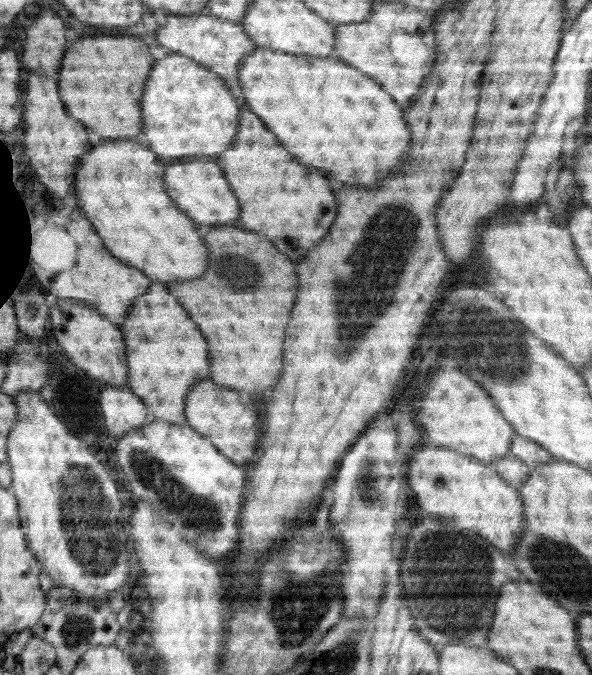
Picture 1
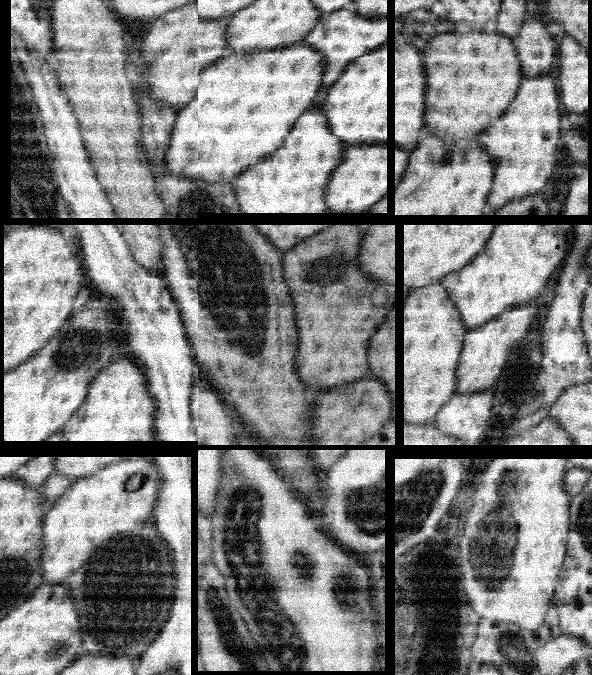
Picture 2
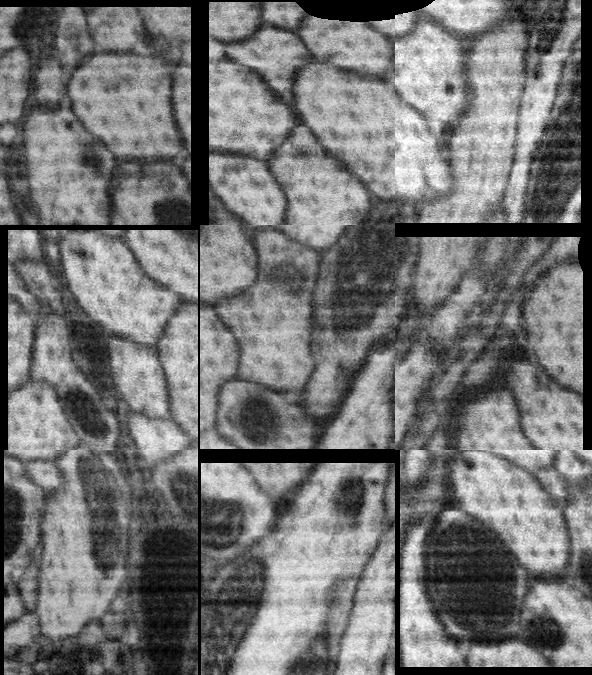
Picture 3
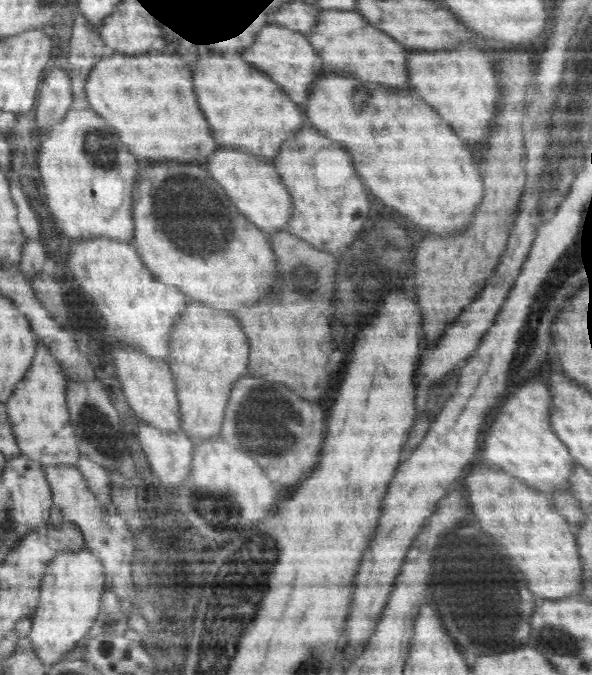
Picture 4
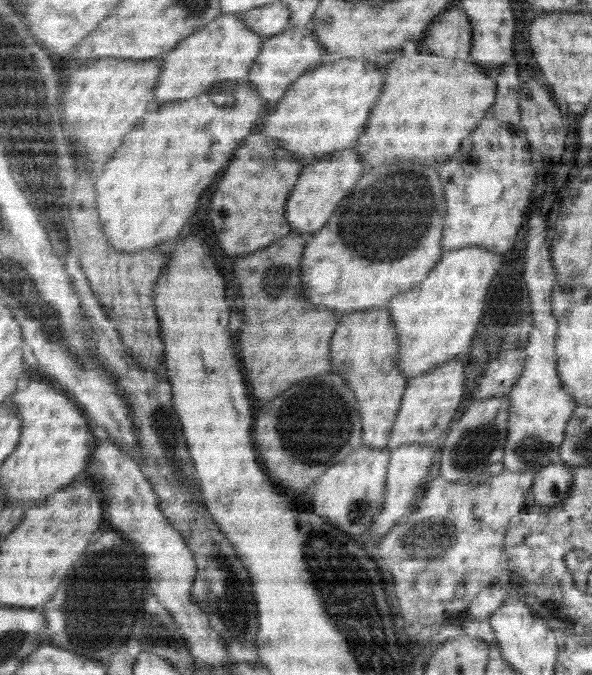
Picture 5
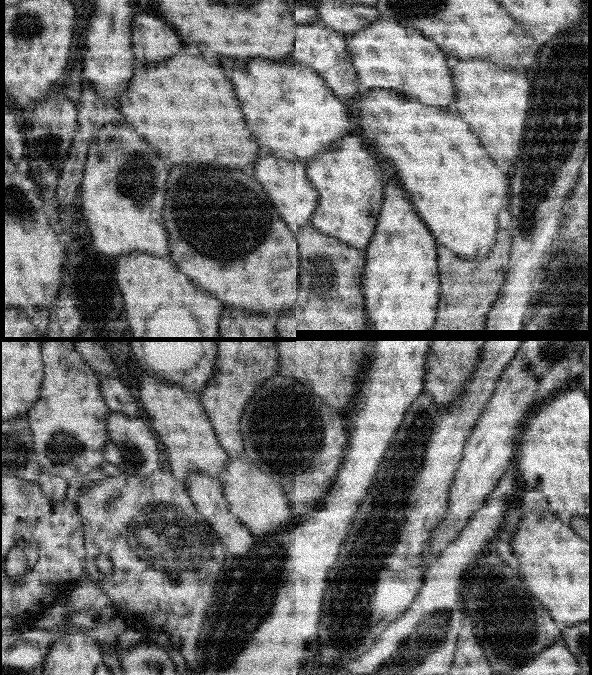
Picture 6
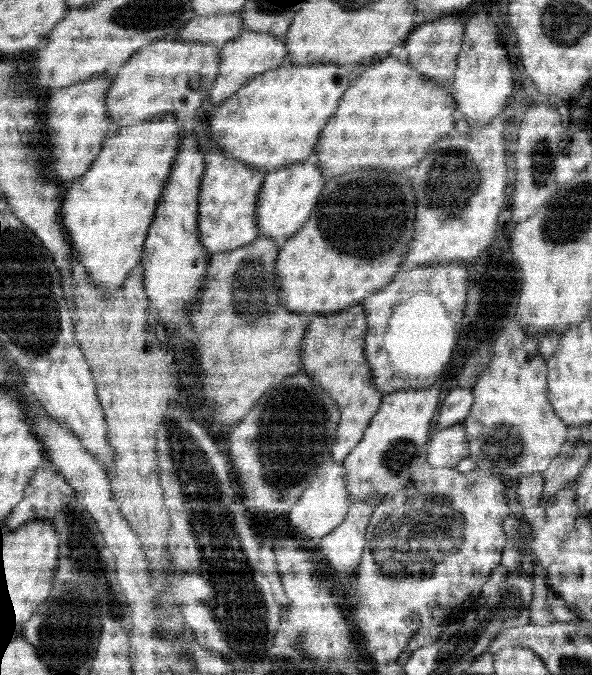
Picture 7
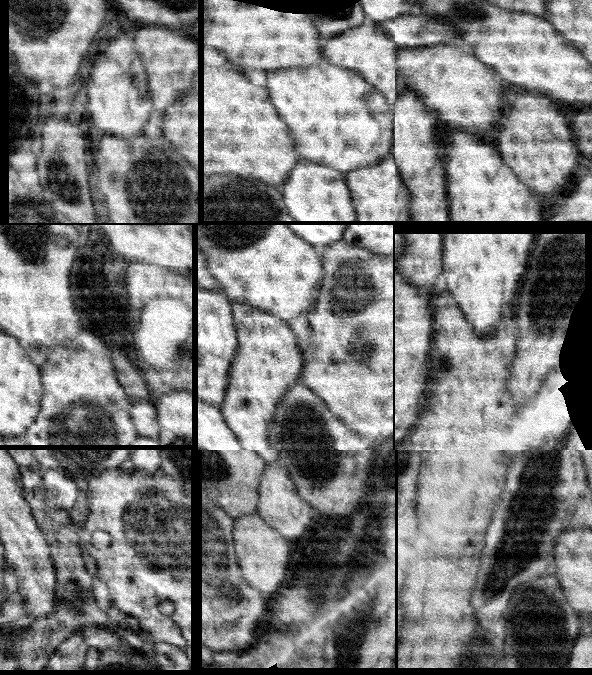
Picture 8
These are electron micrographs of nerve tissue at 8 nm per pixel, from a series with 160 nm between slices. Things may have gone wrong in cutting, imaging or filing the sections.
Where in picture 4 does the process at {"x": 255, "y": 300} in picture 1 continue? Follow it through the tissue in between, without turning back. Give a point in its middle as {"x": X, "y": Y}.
{"x": 290, "y": 334}

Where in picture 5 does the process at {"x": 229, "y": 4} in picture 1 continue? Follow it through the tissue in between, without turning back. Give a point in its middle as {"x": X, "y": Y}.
{"x": 272, "y": 19}

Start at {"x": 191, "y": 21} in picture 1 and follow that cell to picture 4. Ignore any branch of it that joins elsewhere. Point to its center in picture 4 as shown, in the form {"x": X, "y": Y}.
{"x": 285, "y": 55}

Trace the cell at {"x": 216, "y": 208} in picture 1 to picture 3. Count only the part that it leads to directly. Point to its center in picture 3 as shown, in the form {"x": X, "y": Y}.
{"x": 244, "y": 184}

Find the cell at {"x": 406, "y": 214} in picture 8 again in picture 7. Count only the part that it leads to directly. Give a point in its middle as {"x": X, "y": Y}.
{"x": 225, "y": 199}

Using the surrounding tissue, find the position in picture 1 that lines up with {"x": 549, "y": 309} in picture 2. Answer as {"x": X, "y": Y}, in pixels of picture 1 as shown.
{"x": 51, "y": 315}

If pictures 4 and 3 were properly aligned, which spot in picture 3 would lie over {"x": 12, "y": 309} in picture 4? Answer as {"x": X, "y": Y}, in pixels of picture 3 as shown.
{"x": 20, "y": 314}

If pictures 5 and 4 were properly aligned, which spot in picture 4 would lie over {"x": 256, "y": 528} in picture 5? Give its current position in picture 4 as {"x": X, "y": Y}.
{"x": 335, "y": 528}

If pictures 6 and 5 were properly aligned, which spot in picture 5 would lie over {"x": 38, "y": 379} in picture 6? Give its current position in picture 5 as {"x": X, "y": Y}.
{"x": 555, "y": 375}

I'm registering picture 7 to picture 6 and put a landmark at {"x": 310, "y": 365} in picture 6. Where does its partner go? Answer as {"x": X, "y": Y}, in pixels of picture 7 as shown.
{"x": 277, "y": 362}

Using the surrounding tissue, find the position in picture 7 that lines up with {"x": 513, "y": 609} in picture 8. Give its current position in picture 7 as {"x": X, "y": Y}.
{"x": 84, "y": 619}

